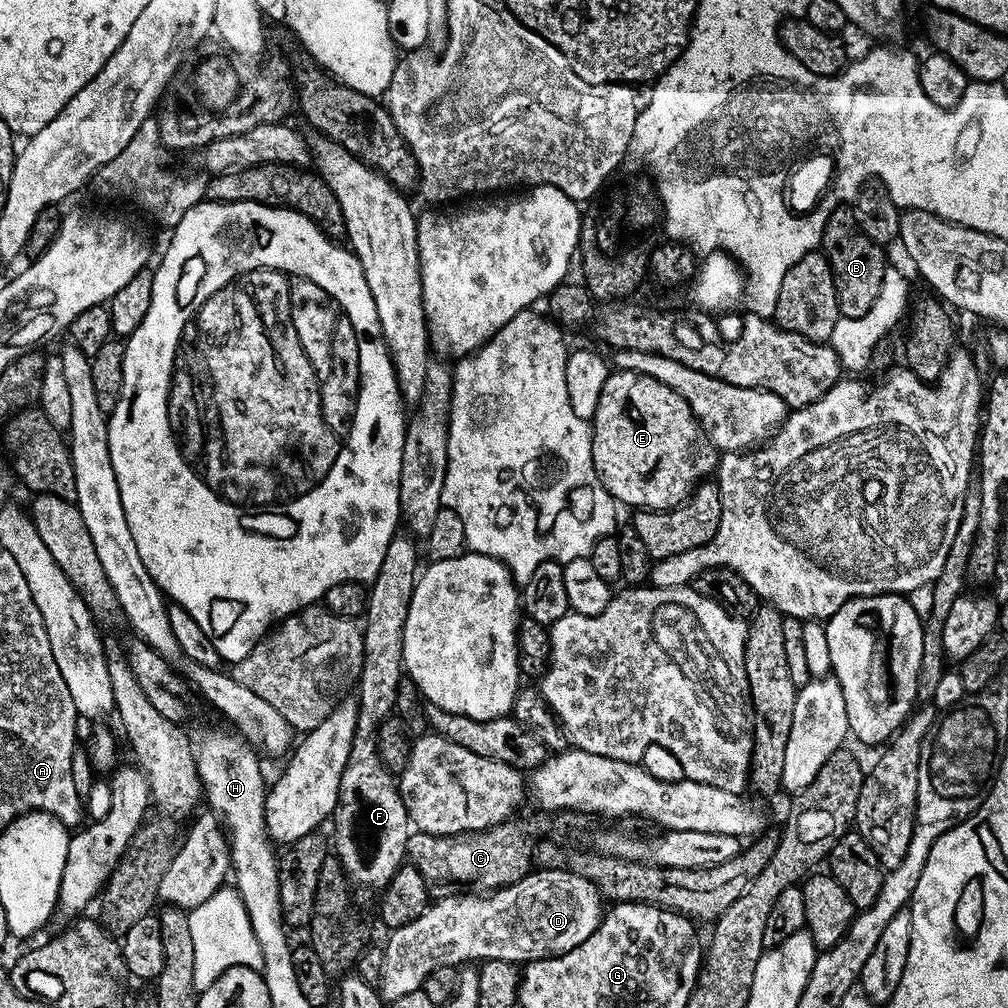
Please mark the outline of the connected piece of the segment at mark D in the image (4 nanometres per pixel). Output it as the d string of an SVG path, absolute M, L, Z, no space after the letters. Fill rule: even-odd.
M563 867L545 868L543 870L529 871L528 875L523 876L518 882L508 884L504 888L497 888L491 894L468 894L472 896L444 896L440 901L429 903L428 909L418 918L414 918L414 922L410 922L401 928L391 929L388 944L383 945L384 949L384 969L382 970L382 978L378 985L379 996L384 1002L391 1002L402 998L402 994L414 994L421 991L424 987L424 980L430 974L430 970L438 970L438 966L464 966L469 962L483 962L486 960L505 960L517 966L523 966L534 960L549 960L551 956L561 956L570 950L574 950L574 946L582 946L582 942L586 942L586 938L590 938L590 934L594 934L594 930L598 930L600 921L606 911L605 905L602 903L600 892L596 886L589 882L585 876L579 876L576 873L569 872Z

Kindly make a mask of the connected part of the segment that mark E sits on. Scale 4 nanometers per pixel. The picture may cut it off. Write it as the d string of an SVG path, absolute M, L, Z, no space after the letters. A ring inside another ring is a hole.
M609 371L590 427L592 461L599 483L612 495L613 500L621 505L633 504L631 507L636 510L678 507L691 496L697 484L707 481L718 467L717 448L708 440L707 433L696 419L686 398L652 377L636 372Z

